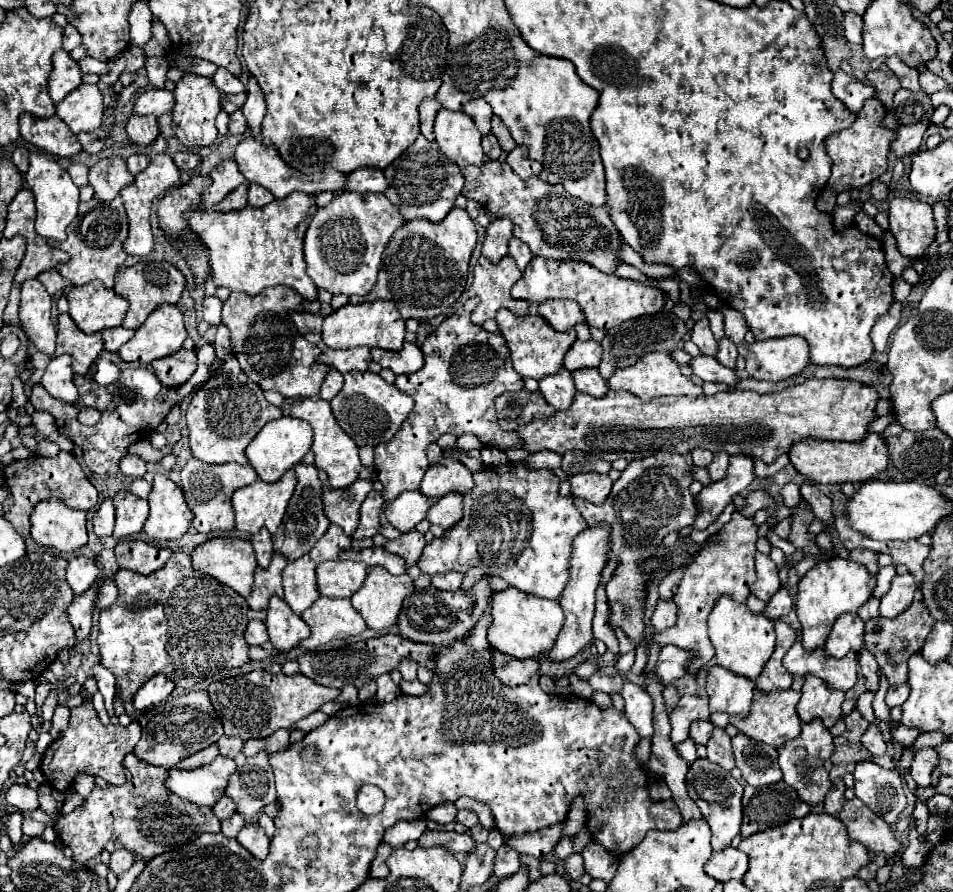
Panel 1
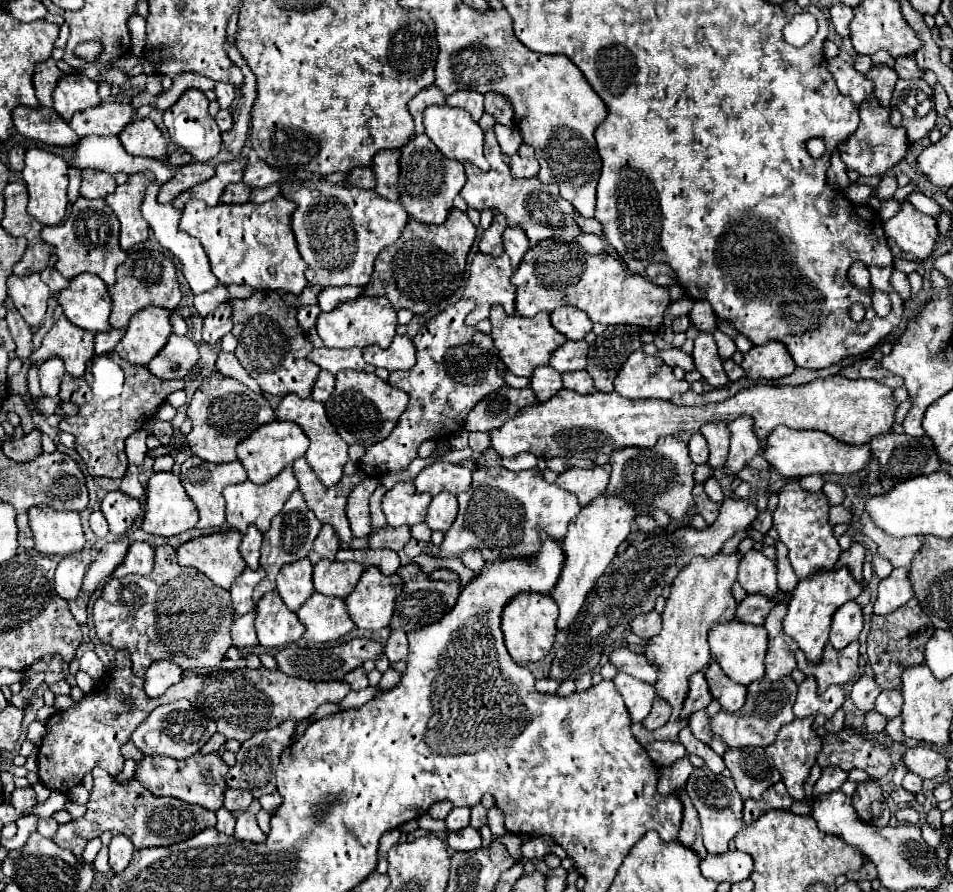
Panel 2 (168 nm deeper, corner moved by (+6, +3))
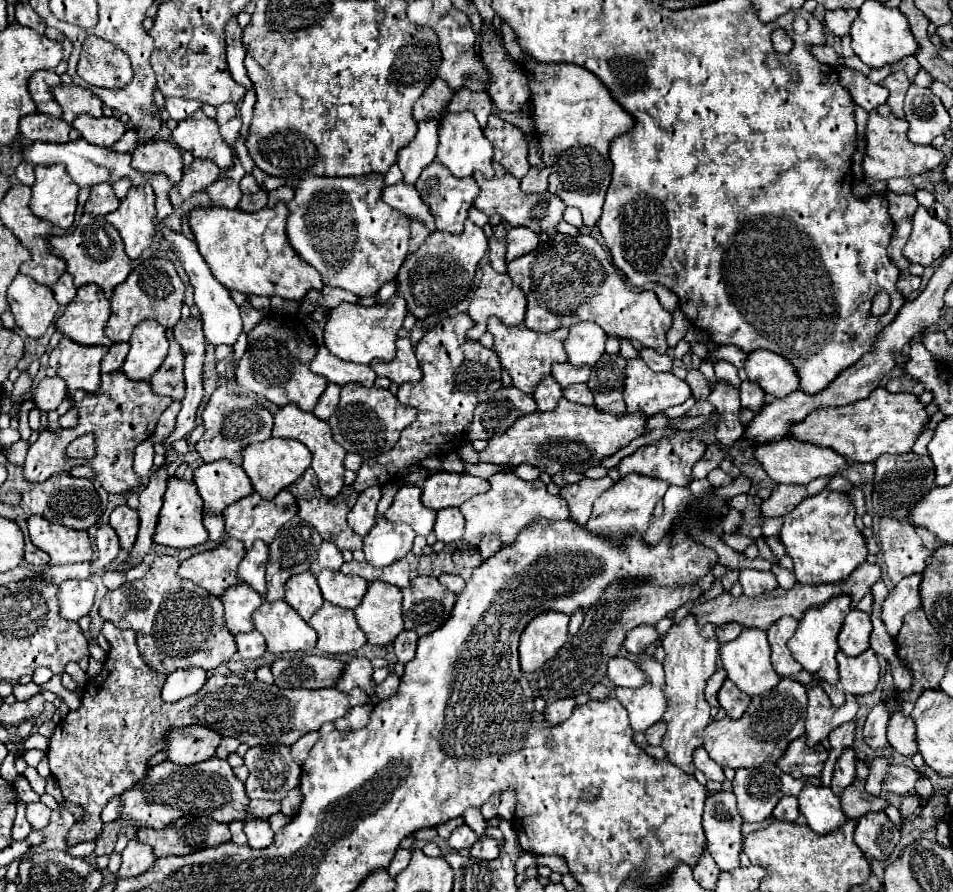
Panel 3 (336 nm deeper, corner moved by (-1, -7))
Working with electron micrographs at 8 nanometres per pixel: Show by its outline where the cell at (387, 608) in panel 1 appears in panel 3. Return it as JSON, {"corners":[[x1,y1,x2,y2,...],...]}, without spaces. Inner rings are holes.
{"corners":[[381,580,373,582,355,610,359,628,365,632,369,644,387,646,403,630,401,618,401,590]]}

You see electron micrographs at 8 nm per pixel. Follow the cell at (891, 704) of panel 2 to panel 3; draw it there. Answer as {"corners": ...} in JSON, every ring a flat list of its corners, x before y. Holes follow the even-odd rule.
{"corners":[[895,712,889,720,889,742,903,756,913,756,919,752,915,740,915,724,911,718,903,716,903,712]]}

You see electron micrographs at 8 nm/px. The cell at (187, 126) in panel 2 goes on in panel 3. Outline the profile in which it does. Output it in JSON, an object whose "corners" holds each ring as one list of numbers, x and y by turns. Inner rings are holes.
{"corners":[[201,110,179,122,179,126,173,130,173,142,181,150,191,152,195,158,213,160,221,170,233,166,235,158,219,134,219,124,207,118]]}

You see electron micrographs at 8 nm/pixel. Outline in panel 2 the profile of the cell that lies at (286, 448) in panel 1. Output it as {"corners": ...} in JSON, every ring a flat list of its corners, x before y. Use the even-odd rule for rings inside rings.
{"corners":[[274,420,266,426,260,426,254,434,250,434,242,444,238,444,236,452,238,452,238,460,242,462,242,466,248,472,248,480,252,480,254,484,266,484,268,480,272,480,282,468,290,466,294,460,302,458,308,450,308,438,302,432,302,428,294,422,280,422]]}

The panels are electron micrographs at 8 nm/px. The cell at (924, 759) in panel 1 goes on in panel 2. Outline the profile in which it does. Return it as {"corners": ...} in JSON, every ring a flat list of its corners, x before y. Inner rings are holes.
{"corners":[[908,772,906,776,904,776,904,782,902,782,902,786,906,788,906,790,910,790,910,792,914,792,914,794,918,794,920,790,922,790,922,778,918,776,918,774,914,774,914,772]]}

